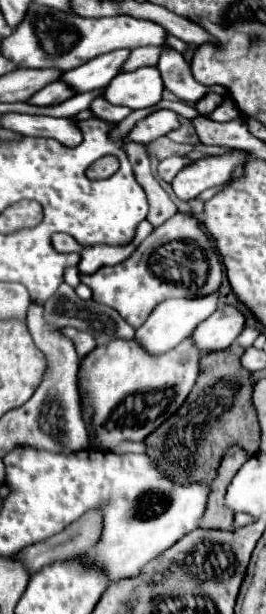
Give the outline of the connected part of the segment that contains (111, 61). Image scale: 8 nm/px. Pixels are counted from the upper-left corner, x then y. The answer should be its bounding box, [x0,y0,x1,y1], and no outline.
[60,49,130,95]

